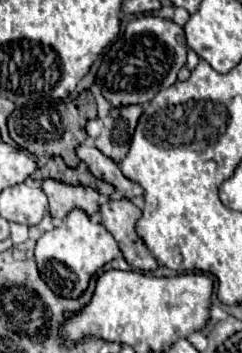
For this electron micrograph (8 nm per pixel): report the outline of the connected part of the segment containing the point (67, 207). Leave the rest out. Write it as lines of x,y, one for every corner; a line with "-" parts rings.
46,179
42,189
48,197
52,217
64,219
72,209
82,209
90,217
98,211
100,193
92,187
72,187
66,183
56,183
54,179

